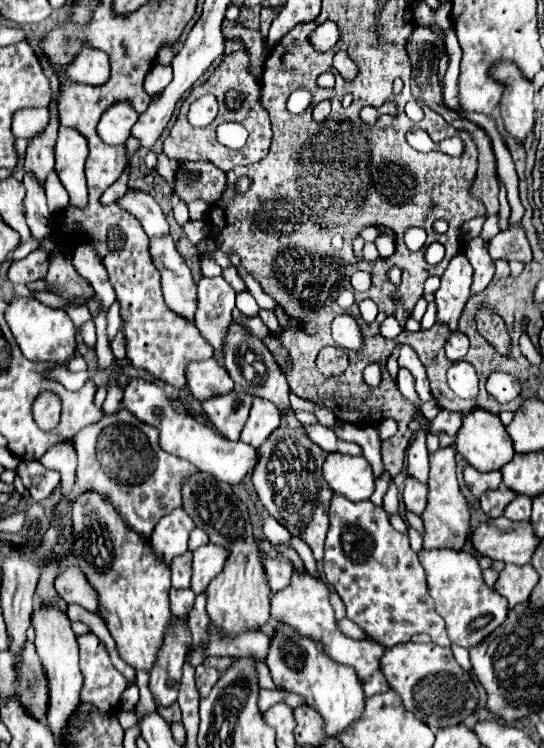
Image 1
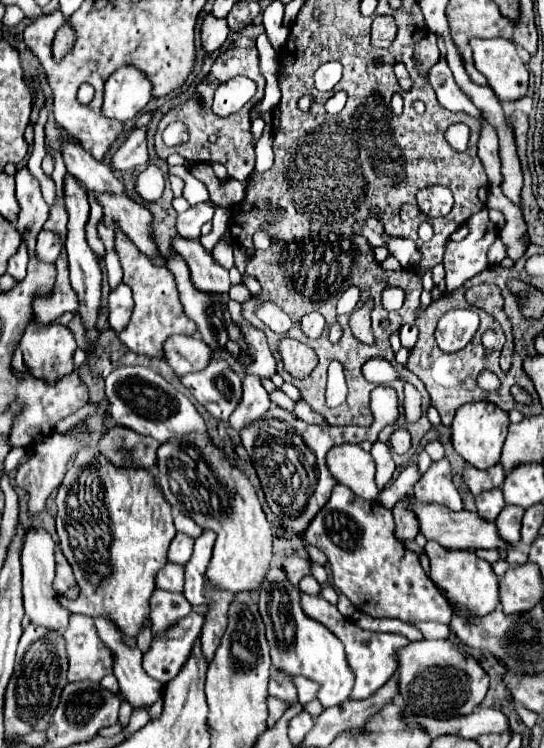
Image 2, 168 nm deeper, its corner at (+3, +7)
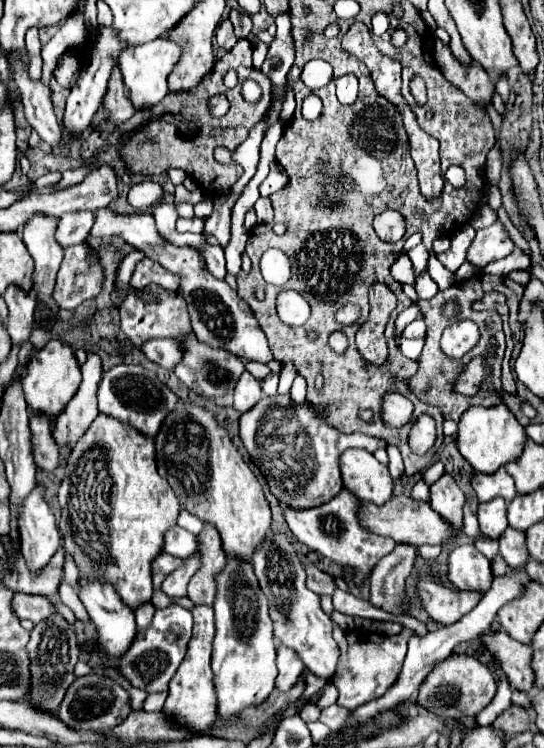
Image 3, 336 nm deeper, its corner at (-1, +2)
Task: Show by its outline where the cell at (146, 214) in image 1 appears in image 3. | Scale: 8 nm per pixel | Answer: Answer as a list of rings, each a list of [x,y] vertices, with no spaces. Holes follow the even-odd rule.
[[[7,54],[7,60],[13,70],[13,80],[21,92],[21,104],[25,108],[25,118],[29,126],[47,142],[61,144],[65,142],[65,134],[53,114],[51,90],[41,80],[31,80],[27,72],[27,64],[19,58],[19,54]]]

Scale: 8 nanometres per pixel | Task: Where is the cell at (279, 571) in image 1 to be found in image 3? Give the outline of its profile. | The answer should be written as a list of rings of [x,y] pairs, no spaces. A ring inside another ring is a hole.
[[[307,566],[305,572],[307,572],[307,588],[313,590],[315,594],[321,594],[321,596],[327,594],[327,596],[331,596],[337,590],[335,580],[327,572],[319,570],[317,566]]]

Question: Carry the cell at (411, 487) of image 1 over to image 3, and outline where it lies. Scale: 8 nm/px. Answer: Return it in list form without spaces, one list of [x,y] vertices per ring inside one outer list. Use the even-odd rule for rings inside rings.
[[[397,544],[391,554],[381,558],[371,574],[371,596],[369,602],[389,614],[401,616],[397,602],[405,598],[405,580],[415,560],[415,546]]]

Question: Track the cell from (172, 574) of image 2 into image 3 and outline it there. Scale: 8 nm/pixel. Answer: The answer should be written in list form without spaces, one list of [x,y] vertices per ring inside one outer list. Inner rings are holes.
[[[161,552],[155,560],[153,560],[153,586],[161,588],[161,582],[165,580],[167,574],[171,574],[175,568],[181,566],[181,558],[173,558],[165,552]]]

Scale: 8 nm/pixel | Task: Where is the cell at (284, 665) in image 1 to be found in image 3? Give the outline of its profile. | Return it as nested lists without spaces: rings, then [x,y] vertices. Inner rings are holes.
[[[269,532],[265,536],[265,542],[261,542],[261,546],[257,546],[257,552],[253,554],[253,566],[259,578],[259,586],[269,598],[269,614],[275,626],[275,638],[281,644],[293,648],[301,656],[309,672],[331,678],[339,660],[339,648],[331,636],[333,622],[321,610],[319,594],[313,594],[305,586],[305,568],[297,556],[293,542],[281,532]]]

